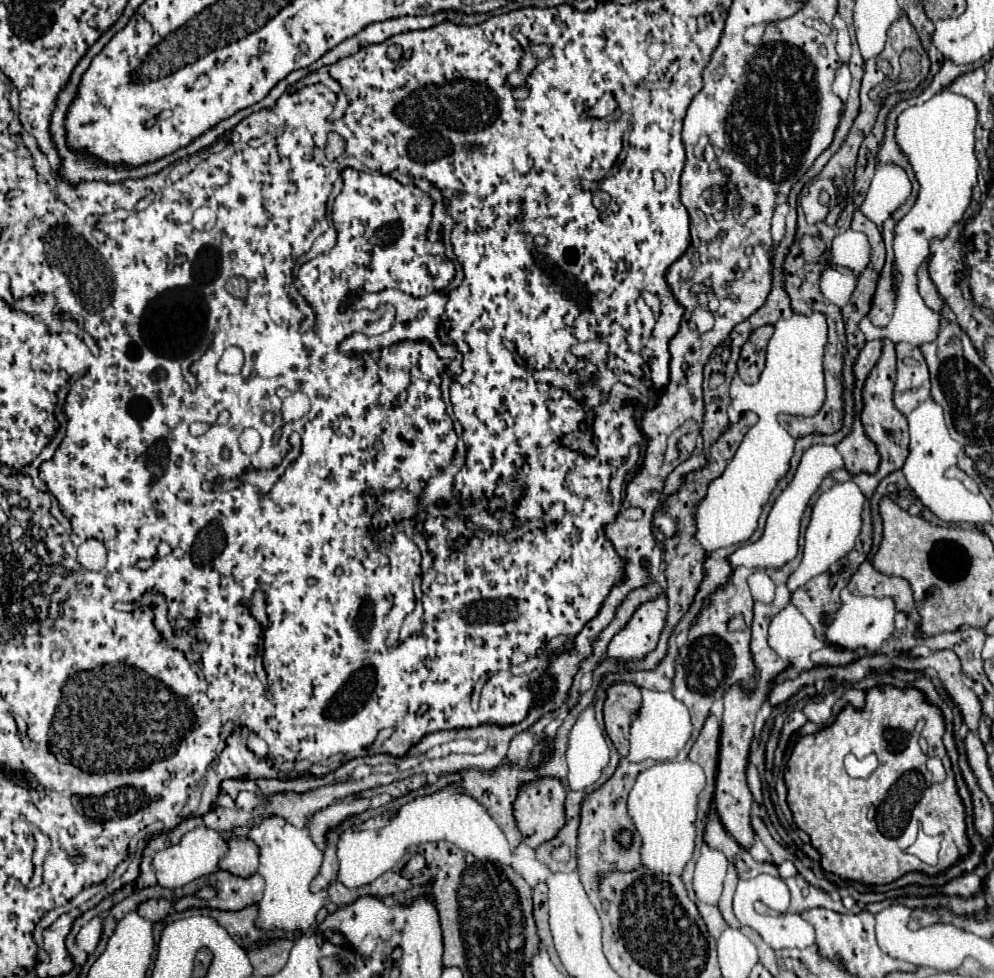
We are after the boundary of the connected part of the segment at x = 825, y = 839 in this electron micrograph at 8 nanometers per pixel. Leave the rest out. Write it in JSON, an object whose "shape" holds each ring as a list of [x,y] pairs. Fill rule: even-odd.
{"shape":[[[886,685],[884,691],[880,687],[874,687],[866,693],[866,707],[862,711],[856,711],[848,705],[830,727],[824,727],[816,735],[804,735],[798,739],[784,773],[788,787],[788,805],[794,813],[794,821],[798,829],[810,835],[812,847],[818,849],[818,853],[822,855],[820,863],[824,871],[830,871],[842,879],[860,881],[864,885],[886,885],[910,871],[940,875],[970,853],[970,841],[964,823],[964,805],[956,791],[950,759],[942,745],[942,735],[944,735],[944,717],[940,709],[928,705],[918,689],[914,687],[896,689]],[[918,721],[924,721],[922,737],[928,741],[930,755],[936,755],[942,761],[946,761],[948,777],[944,783],[932,783],[932,775],[926,769],[928,757],[920,751],[918,733],[914,733]],[[848,753],[858,757],[874,753],[878,757],[878,767],[874,769],[870,779],[852,779],[850,775],[846,775],[844,757]],[[916,807],[924,807],[924,813],[934,815],[944,825],[944,841],[936,867],[924,867],[920,859],[904,851],[908,845],[912,845],[912,819],[916,819],[914,815]]]}

